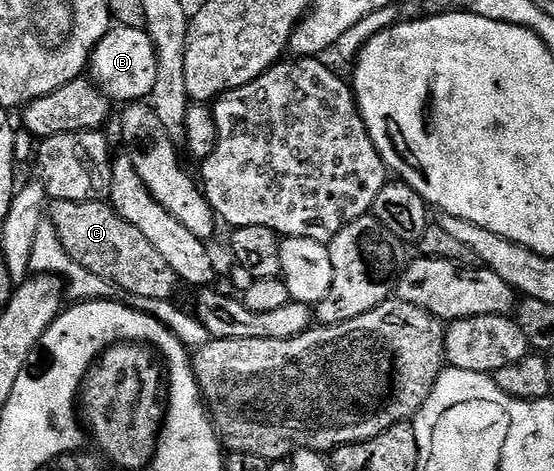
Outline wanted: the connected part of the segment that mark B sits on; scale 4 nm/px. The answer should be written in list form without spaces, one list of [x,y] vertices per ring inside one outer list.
[[[115,25],[91,52],[89,77],[112,102],[146,102],[157,79],[157,55],[146,29]]]

